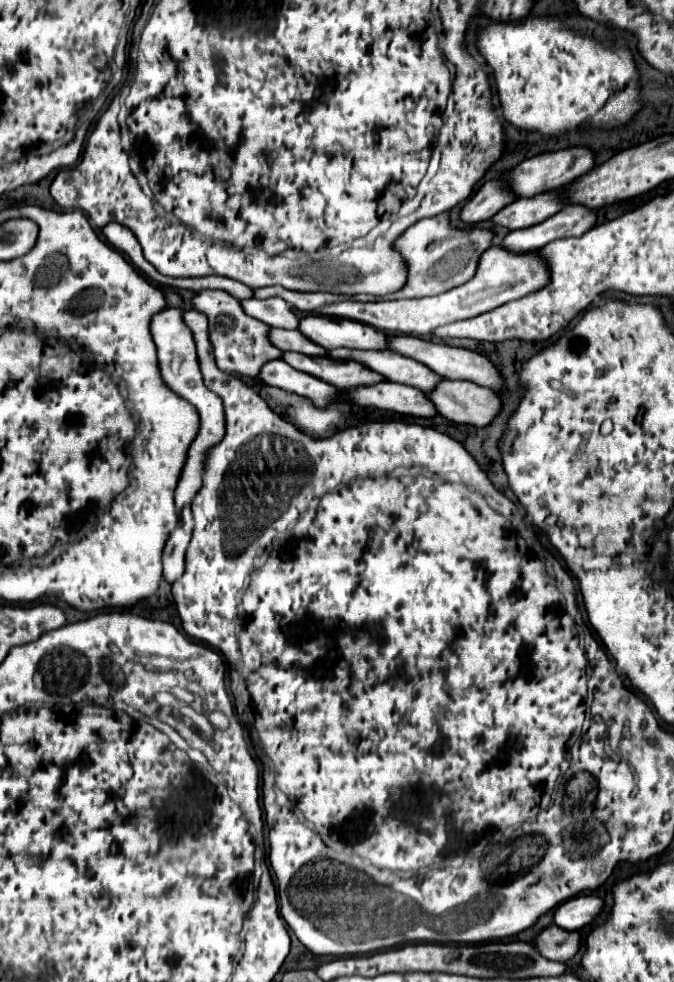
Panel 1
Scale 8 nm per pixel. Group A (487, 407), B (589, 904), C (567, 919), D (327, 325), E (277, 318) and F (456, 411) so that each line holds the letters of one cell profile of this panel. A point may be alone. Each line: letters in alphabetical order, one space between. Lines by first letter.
A F
B C
D
E

